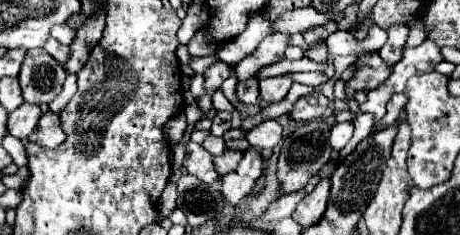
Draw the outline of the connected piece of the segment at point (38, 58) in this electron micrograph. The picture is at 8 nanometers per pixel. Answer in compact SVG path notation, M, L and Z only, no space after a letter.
M30 49L22 61L18 79L24 101L42 105L50 103L62 91L66 71L44 49Z

